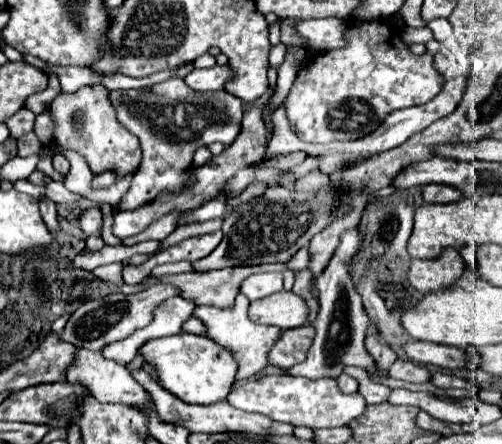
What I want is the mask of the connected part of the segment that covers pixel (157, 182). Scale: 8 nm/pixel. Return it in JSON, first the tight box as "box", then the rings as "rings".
{"box":[112,79,244,211],"rings":[[[170,79],[148,89],[138,91],[112,91],[112,105],[118,113],[118,121],[132,131],[142,145],[142,163],[132,179],[128,193],[120,199],[118,207],[112,211],[136,209],[150,203],[160,191],[178,191],[190,173],[192,155],[200,145],[210,145],[220,141],[230,147],[240,133],[240,123],[244,115],[242,99],[226,91],[192,91],[182,79]]]}

